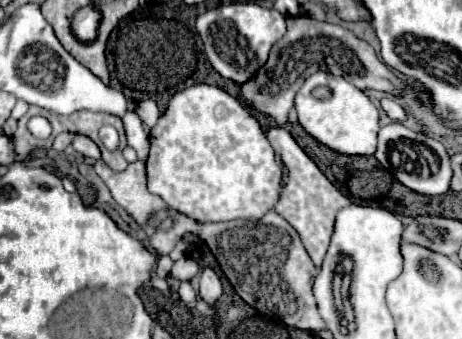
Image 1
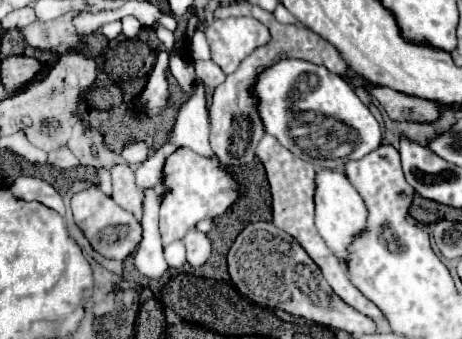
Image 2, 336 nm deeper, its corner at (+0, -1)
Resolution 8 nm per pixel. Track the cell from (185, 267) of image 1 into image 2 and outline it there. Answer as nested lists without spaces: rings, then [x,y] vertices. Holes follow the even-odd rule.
[[[174,241],[164,249],[164,257],[172,269],[180,269],[186,263],[186,249],[182,241]]]

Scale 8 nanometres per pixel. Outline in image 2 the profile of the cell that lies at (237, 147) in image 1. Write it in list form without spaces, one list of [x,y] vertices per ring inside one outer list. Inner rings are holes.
[[[178,147],[166,159],[162,169],[162,183],[166,187],[166,195],[160,207],[160,233],[164,245],[184,239],[188,229],[194,227],[198,221],[220,217],[240,197],[238,179],[222,165],[216,155],[202,157],[188,147]]]

